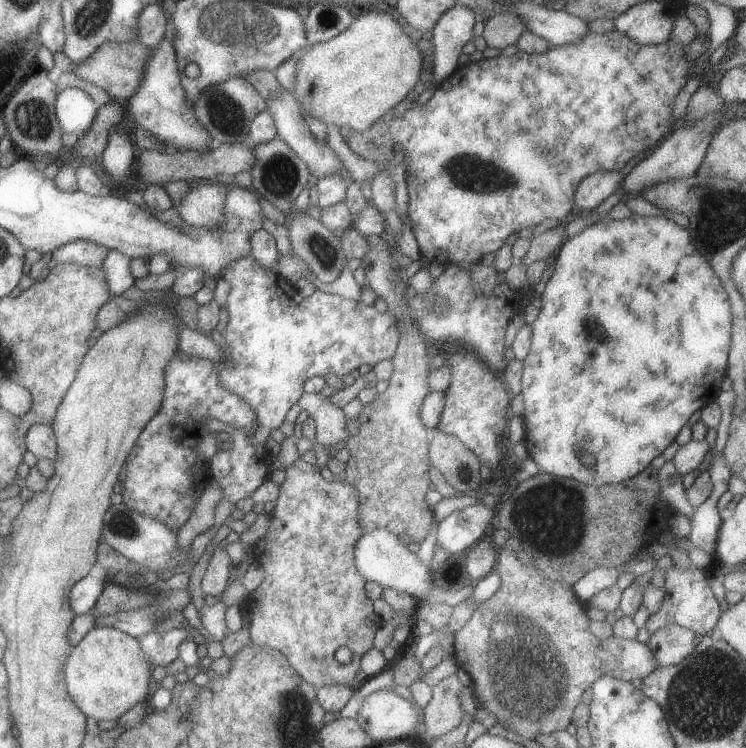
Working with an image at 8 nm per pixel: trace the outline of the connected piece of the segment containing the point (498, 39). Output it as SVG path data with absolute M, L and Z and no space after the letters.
M496 13L484 21L483 38L488 47L502 50L510 44L516 44L527 26L512 13Z

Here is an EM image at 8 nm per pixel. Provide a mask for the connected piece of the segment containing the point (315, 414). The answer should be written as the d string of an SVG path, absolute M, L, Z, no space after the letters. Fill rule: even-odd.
M304 392L297 404L315 422L315 442L330 447L350 437L346 423L347 414L343 407L334 404L329 397L320 393Z

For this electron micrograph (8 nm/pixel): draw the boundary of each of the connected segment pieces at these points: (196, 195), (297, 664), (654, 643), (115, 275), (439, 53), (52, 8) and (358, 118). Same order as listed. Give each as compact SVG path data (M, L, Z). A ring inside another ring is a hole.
M223 183L190 186L178 207L186 224L199 229L218 231L225 222L225 198L230 186Z
M299 457L293 464L285 468L286 475L284 483L281 484L277 504L273 512L270 514L271 524L265 534L257 543L254 544L255 556L254 560L260 560L265 570L265 579L252 593L249 594L246 606L248 616L251 619L251 627L248 632L251 633L251 639L254 645L261 647L276 649L280 651L288 662L294 667L294 670L308 683L317 689L328 685L348 685L354 682L356 674L360 672L361 660L365 652L374 648L375 632L381 627L384 620L376 614L373 600L368 598L365 584L365 578L355 565L355 544L356 541L364 534L363 528L359 525L359 494L353 484L347 483L342 477L336 477L333 481L328 481L320 473L320 468L316 465L304 461ZM340 647L348 647L353 652L353 659L343 665L336 660L334 653Z
M664 625L644 638L660 667L682 662L696 648L696 633L680 625Z
M110 249L105 256L103 268L107 285L113 296L120 296L134 285L135 276L131 271L131 258L116 249Z
M458 4L438 19L432 34L435 46L433 73L438 84L456 70L462 48L474 40L472 36L477 21L478 16L473 10Z
M51 2L44 10L43 21L37 34L40 36L43 45L53 54L62 51L66 40L65 26L61 15L61 8L58 2Z
M373 8L372 10L364 12L364 14L355 18L345 31L342 31L338 34L338 36L332 38L332 40L325 43L313 44L310 51L298 61L297 83L295 84L296 98L300 106L302 106L302 110L306 109L310 115L322 120L325 125L336 125L340 129L348 127L355 131L364 132L365 130L372 128L372 125L379 122L380 118L382 118L388 110L394 108L396 104L402 102L402 100L404 100L404 98L412 92L412 89L421 79L423 60L424 57L421 48L418 46L417 42L414 42L414 40L412 40L412 38L404 32L402 25L400 25L398 21L396 21L388 12L377 12L376 9Z

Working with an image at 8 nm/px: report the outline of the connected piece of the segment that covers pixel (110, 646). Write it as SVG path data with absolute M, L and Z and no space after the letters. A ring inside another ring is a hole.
M98 625L90 630L73 647L64 670L69 695L88 719L116 720L135 704L149 701L152 665L139 639L117 628Z

